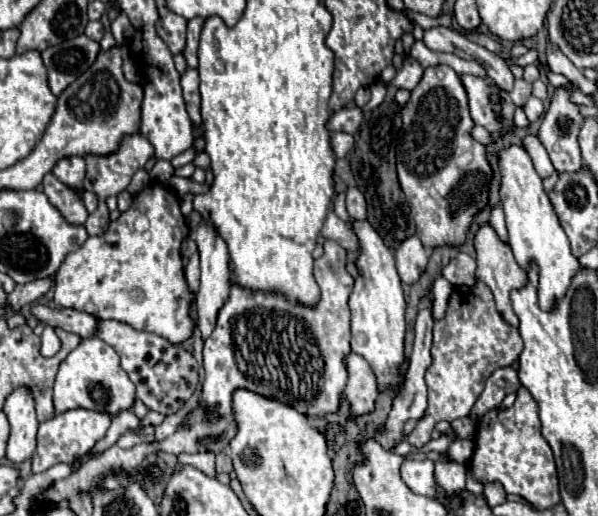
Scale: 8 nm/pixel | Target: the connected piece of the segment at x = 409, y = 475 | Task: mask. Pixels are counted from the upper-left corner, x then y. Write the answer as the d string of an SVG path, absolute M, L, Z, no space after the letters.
M404 457L402 467L402 481L418 495L424 497L434 497L436 493L436 481L434 481L434 461L426 459L426 461L418 461L418 459L410 459Z

